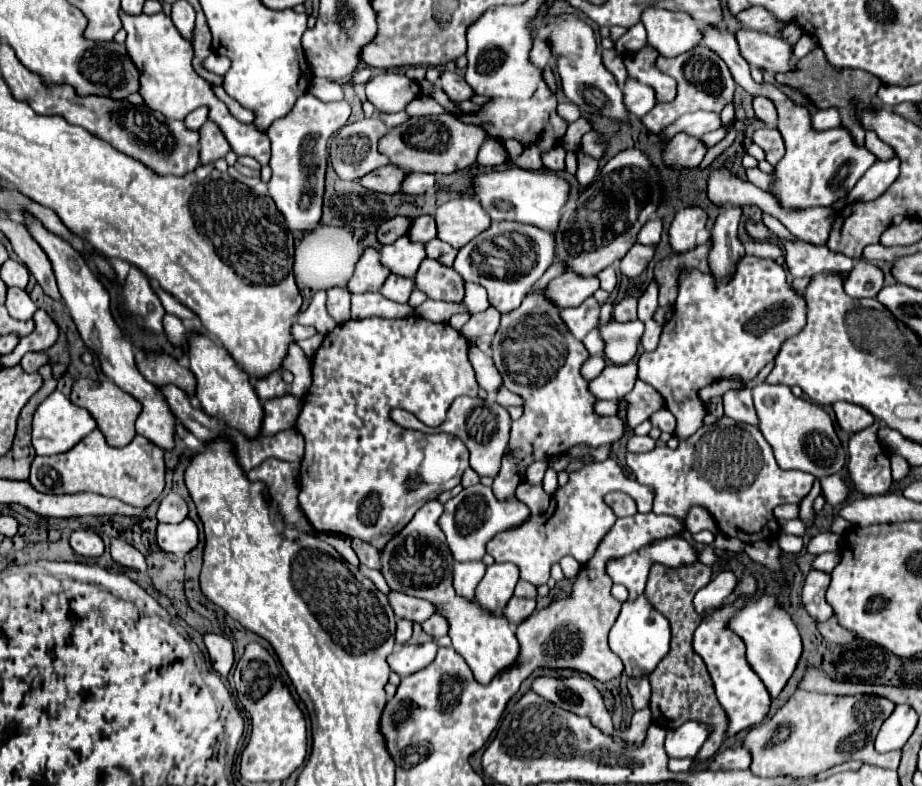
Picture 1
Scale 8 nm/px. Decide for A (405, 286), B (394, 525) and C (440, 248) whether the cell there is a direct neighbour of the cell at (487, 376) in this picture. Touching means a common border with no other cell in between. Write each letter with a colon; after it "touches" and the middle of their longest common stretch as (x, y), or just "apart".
A: apart
B: touches (473, 369)
C: apart

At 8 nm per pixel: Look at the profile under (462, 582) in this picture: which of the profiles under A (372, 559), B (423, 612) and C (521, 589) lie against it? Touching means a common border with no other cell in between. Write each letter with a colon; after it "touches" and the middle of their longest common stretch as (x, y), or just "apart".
A: apart
B: apart
C: apart

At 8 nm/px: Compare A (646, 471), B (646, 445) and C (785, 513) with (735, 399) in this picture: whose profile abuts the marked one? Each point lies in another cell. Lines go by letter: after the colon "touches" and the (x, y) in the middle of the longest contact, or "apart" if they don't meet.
A: touches (739, 421)
B: apart
C: apart

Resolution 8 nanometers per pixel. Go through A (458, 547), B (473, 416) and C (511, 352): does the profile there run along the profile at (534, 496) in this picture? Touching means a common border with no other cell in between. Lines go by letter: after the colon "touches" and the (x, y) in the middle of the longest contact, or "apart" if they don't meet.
A: touches (523, 503)
B: apart
C: touches (518, 485)

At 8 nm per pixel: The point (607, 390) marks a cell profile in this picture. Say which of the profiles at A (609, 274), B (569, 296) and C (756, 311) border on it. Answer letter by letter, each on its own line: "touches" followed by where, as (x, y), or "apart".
A: apart
B: apart
C: touches (638, 369)

